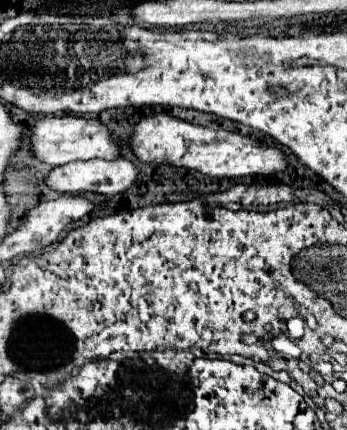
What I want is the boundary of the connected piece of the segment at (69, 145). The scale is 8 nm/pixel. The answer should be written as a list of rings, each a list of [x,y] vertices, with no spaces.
[[[42,116],[36,118],[34,128],[30,130],[32,136],[32,152],[38,156],[42,162],[52,164],[52,166],[62,166],[74,160],[92,160],[92,158],[102,158],[102,160],[118,160],[124,158],[120,150],[120,142],[114,138],[114,134],[102,124],[100,120],[94,118],[80,118],[80,116]]]

